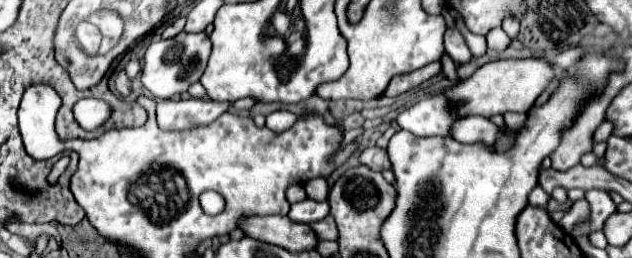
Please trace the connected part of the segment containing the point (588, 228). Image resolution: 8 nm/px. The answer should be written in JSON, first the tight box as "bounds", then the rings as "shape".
{"bounds":[571,189,615,239],"shape":[[[591,189],[591,191],[585,193],[585,199],[589,201],[589,217],[587,217],[587,221],[573,227],[571,235],[575,239],[583,237],[583,235],[589,235],[593,231],[601,231],[605,219],[615,211],[615,203],[613,203],[613,199],[609,197],[607,191]]]}

